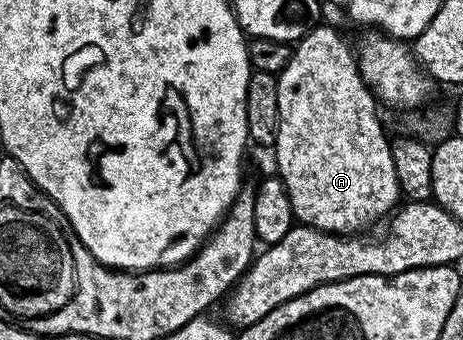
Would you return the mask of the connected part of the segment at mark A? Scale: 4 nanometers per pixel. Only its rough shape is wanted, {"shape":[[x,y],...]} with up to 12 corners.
{"shape":[[335,27],[278,73],[292,215],[356,234],[401,203],[390,136]]}

